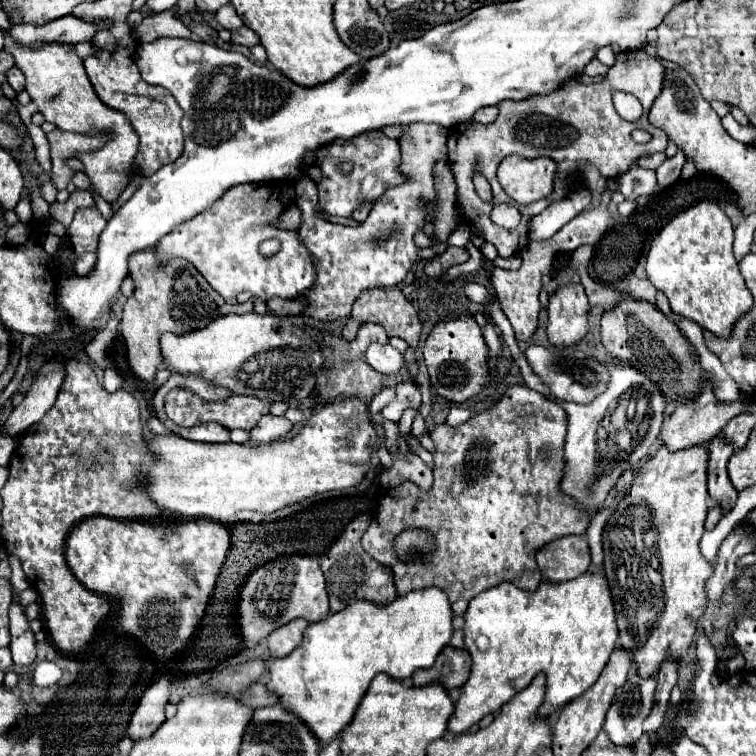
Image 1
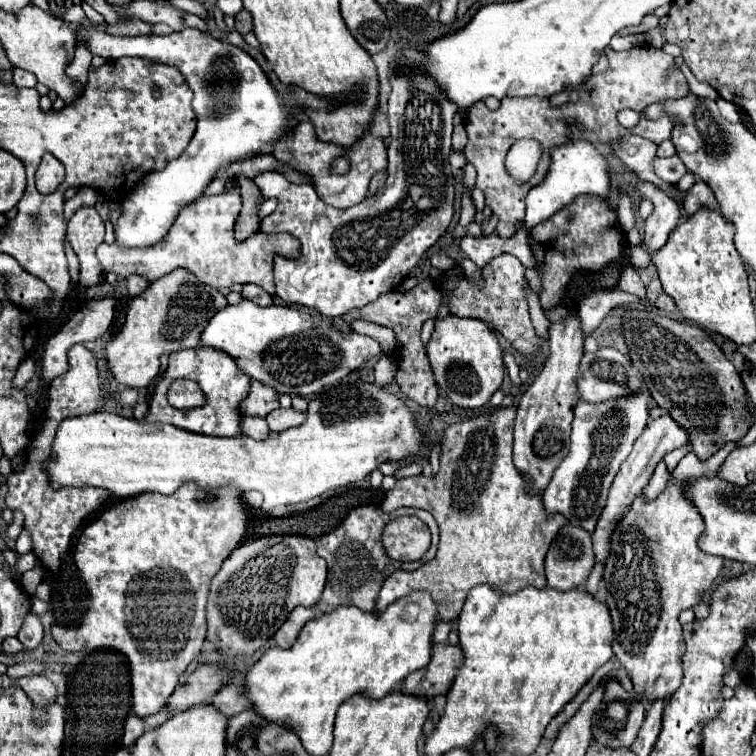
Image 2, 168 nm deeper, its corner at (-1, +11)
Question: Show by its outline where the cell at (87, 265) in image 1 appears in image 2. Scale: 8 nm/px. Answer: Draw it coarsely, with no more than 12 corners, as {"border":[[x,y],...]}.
{"border":[[237,181],[187,205],[153,247],[101,243],[105,273],[153,281],[185,267],[219,291],[255,283],[275,295],[291,233],[233,237]]}

